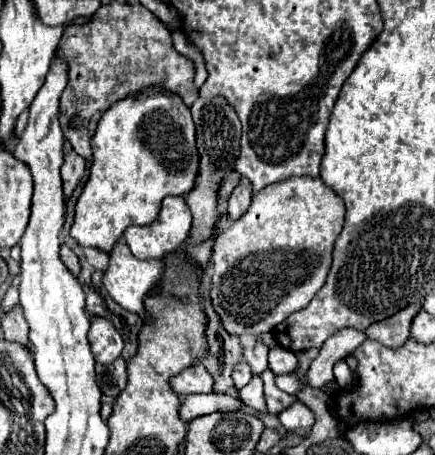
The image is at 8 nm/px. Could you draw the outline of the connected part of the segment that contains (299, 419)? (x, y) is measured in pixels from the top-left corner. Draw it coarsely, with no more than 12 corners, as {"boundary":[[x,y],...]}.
{"boundary":[[294,401],[278,419],[288,431],[314,425],[312,409]]}

